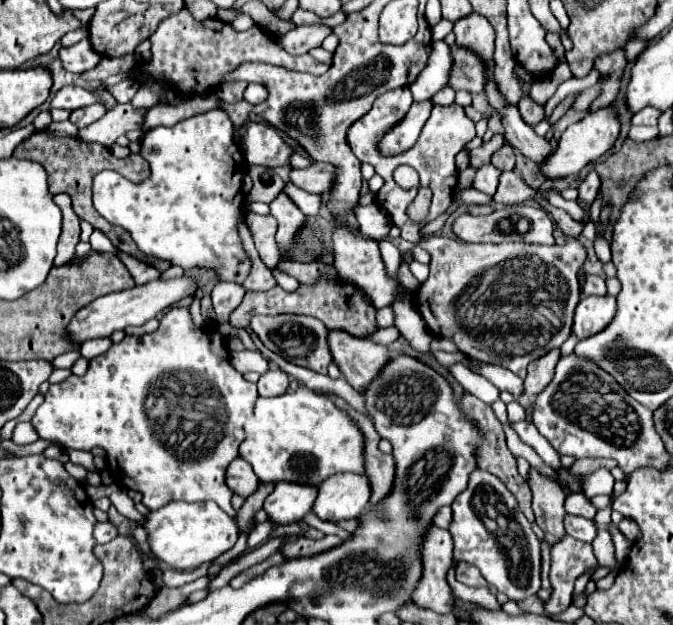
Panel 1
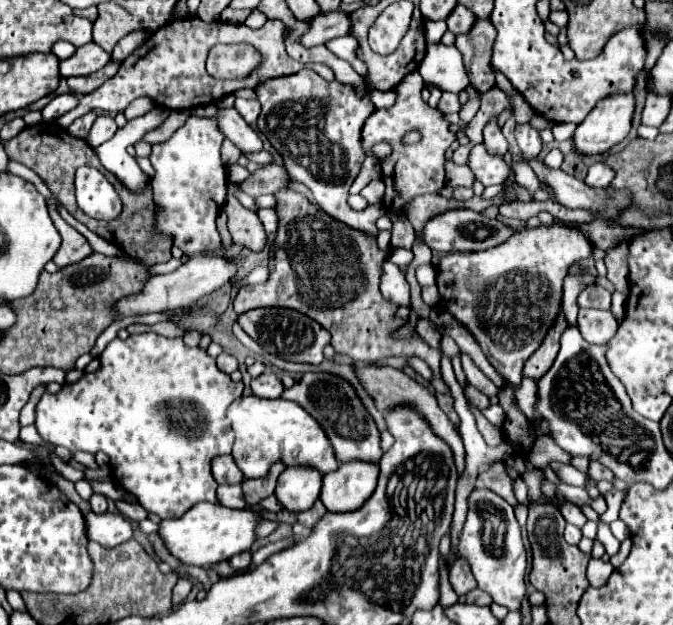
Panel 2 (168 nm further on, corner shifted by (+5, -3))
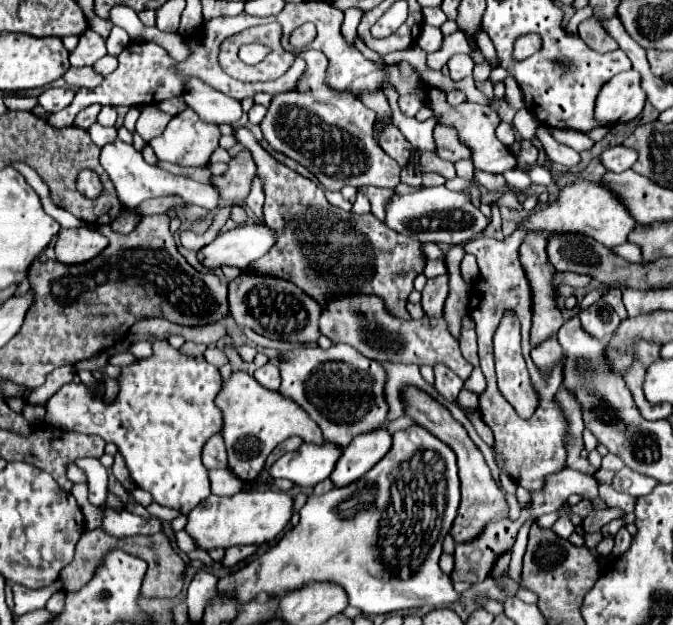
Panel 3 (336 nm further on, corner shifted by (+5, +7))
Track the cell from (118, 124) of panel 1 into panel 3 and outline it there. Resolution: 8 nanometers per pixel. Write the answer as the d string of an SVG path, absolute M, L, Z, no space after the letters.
M108 105L108 107L102 107L102 111L98 115L98 123L104 125L104 127L112 127L116 123L116 117L118 117L116 107L114 105Z

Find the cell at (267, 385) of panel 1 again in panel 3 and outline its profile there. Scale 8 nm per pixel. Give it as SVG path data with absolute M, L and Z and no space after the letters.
M266 363L264 367L256 369L256 371L254 371L254 379L256 379L262 387L272 389L272 391L278 391L278 387L280 387L280 371L278 371L278 367L272 365L272 363Z

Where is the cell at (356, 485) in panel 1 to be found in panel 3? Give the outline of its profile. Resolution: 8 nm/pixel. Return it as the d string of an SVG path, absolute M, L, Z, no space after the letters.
M378 427L368 433L360 433L344 449L342 457L332 471L332 481L338 485L348 485L360 479L368 469L372 469L392 447L392 435L386 427Z

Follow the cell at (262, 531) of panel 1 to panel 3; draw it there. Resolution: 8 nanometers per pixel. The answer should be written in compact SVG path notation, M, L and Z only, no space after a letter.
M156 341L152 343L152 347L154 347L154 355L150 359L140 359L130 367L122 367L122 375L118 377L120 393L112 405L104 403L102 385L100 385L100 391L94 393L84 383L78 383L78 385L68 383L60 387L46 401L44 421L60 429L100 435L104 441L116 443L120 453L126 459L128 471L136 481L136 485L152 493L156 503L178 509L184 515L188 515L200 501L204 501L210 495L208 471L202 465L200 453L202 453L204 441L208 441L208 437L220 433L222 429L222 417L214 405L214 397L224 381L218 373L218 367L210 365L204 357L186 357L178 349L170 347L168 341Z

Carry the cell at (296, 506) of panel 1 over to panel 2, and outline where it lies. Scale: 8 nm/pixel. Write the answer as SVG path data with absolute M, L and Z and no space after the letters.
M286 467L276 485L278 503L292 513L302 513L314 505L320 495L322 477L312 467Z

